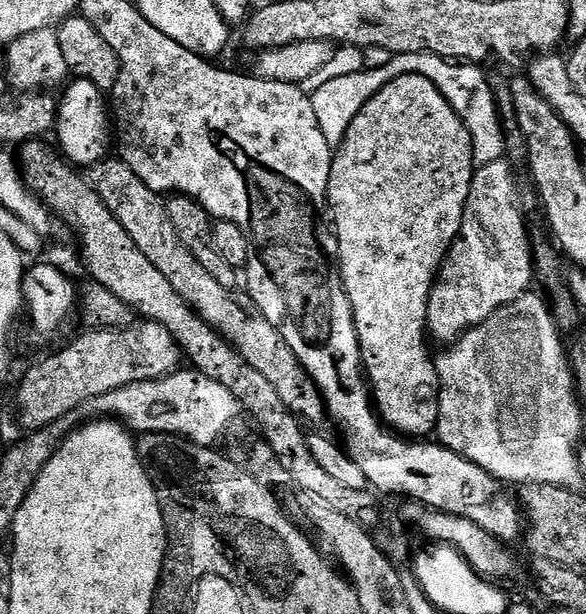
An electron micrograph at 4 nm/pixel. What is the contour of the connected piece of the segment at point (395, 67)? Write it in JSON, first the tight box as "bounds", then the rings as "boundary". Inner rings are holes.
{"bounds":[301,46,507,165],"boundary":[[[350,46],[336,47],[333,58],[313,78],[301,85],[304,92],[310,94],[313,102],[313,114],[317,114],[317,126],[321,126],[321,134],[325,134],[325,142],[329,142],[332,150],[338,150],[353,118],[361,114],[365,102],[373,98],[389,82],[402,76],[420,76],[429,78],[437,90],[453,106],[453,110],[465,122],[465,130],[469,130],[469,138],[473,138],[473,158],[476,165],[488,164],[504,159],[507,146],[504,137],[503,123],[495,106],[495,91],[492,81],[487,81],[482,67],[466,62],[442,60],[428,52],[421,54],[392,55],[391,61],[380,68],[363,67],[363,49]]]}

